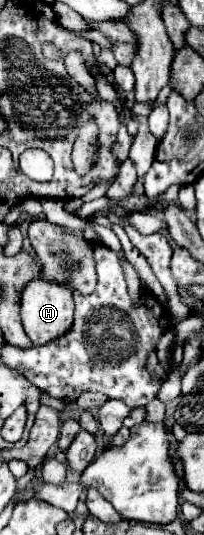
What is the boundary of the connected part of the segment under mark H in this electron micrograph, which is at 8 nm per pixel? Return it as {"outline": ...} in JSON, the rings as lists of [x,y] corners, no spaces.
{"outline":[[[35,278],[25,286],[25,290],[21,290],[21,320],[23,320],[25,332],[37,346],[49,344],[61,338],[63,334],[67,334],[69,328],[73,326],[73,312],[75,312],[73,294],[63,284],[47,282],[45,278]]]}

